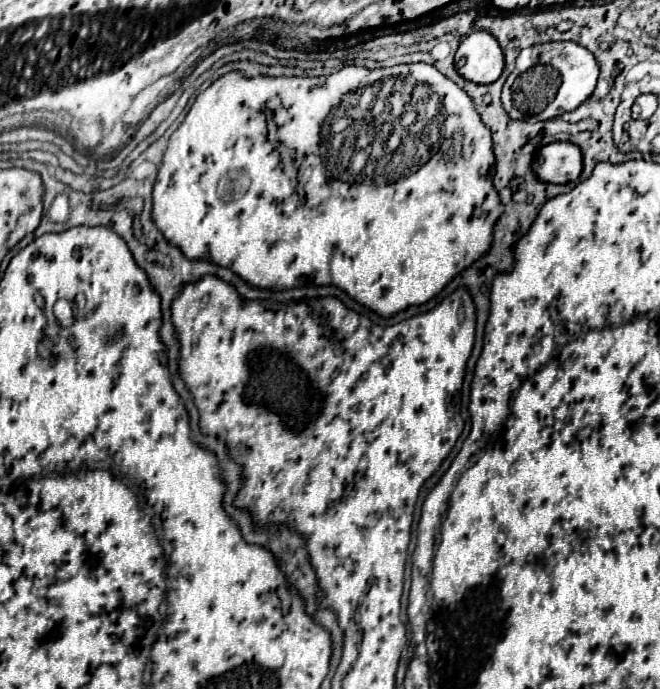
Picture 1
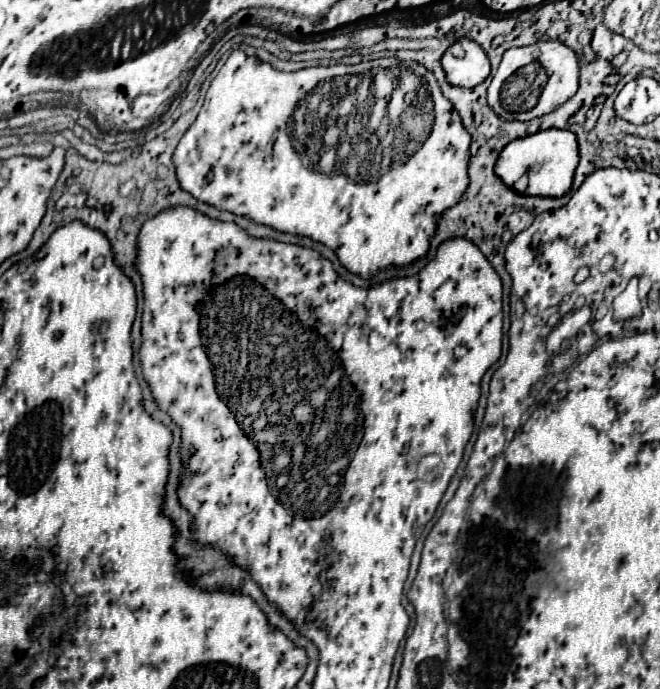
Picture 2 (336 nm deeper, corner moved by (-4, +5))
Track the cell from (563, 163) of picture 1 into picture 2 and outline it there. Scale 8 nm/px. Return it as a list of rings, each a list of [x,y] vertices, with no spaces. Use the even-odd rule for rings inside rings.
[[[551,128],[551,130],[541,130],[541,132],[535,132],[533,136],[525,136],[525,138],[519,138],[515,142],[507,144],[499,154],[495,172],[497,172],[497,176],[501,176],[501,180],[509,188],[513,188],[513,184],[525,172],[529,172],[529,186],[523,194],[559,198],[571,190],[577,164],[579,164],[577,136],[571,130]]]

